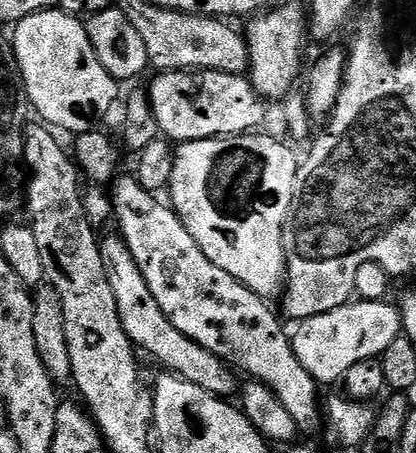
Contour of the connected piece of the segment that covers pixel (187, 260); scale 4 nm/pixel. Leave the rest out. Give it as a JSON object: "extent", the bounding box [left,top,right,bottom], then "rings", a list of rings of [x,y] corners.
{"extent":[109,175,323,433],"rings":[[[120,175],[109,190],[111,199],[112,217],[117,224],[118,233],[130,250],[130,254],[141,269],[145,282],[153,298],[157,300],[158,307],[165,313],[166,318],[179,332],[201,344],[209,352],[213,352],[230,367],[237,366],[241,371],[249,374],[254,381],[265,383],[274,392],[281,404],[289,411],[300,431],[304,433],[313,431],[323,422],[321,402],[317,400],[319,384],[305,371],[304,365],[297,360],[296,353],[291,346],[289,334],[283,330],[278,318],[268,307],[264,299],[259,298],[251,289],[241,285],[235,277],[229,275],[224,269],[218,268],[198,248],[193,236],[168,203],[159,202],[154,193],[145,191],[132,175]]]}

